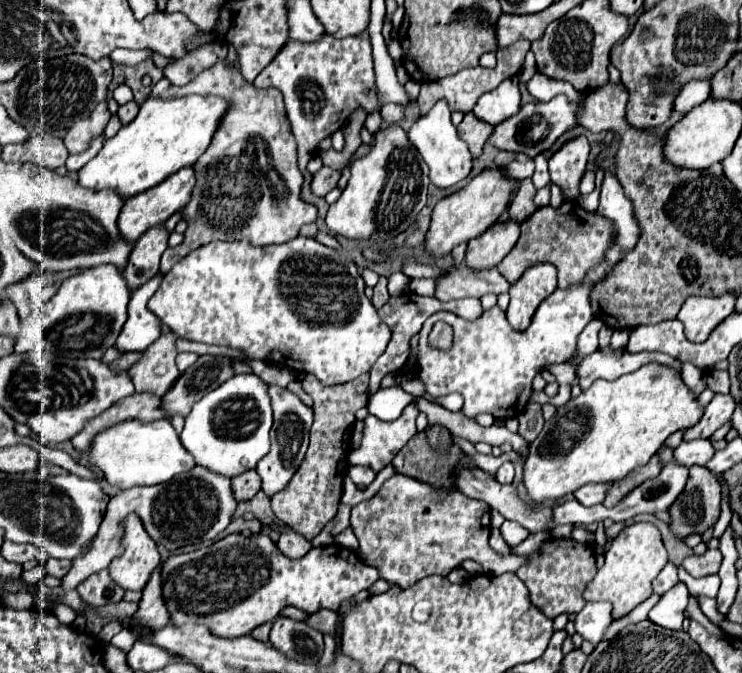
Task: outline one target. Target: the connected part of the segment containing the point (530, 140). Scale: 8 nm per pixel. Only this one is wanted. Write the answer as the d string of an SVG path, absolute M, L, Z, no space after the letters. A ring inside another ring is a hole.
M555 96L551 102L533 102L519 110L519 114L507 118L505 122L495 126L495 132L489 138L489 144L497 146L499 150L509 152L523 152L529 158L549 150L559 136L573 130L577 126L577 112L581 110L583 102L569 102L567 96Z

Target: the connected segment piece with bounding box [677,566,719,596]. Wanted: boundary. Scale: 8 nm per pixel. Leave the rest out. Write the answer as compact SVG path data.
M677 566L679 570L679 580L689 586L691 594L705 594L705 596L717 596L719 590L719 576L707 576L707 578L691 578L687 572L681 570L681 566Z

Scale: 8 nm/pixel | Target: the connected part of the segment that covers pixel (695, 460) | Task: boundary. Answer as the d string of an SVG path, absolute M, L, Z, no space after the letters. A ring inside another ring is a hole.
M697 439L689 442L682 442L674 450L674 459L681 462L683 466L705 466L711 456L715 454L709 439Z

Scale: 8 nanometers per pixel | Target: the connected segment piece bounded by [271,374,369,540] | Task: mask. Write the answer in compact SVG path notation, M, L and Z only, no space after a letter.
M361 374L359 378L337 386L323 386L315 376L307 376L303 380L303 390L315 402L313 404L315 422L311 426L309 450L299 470L291 478L289 486L271 498L271 508L279 522L299 532L307 540L313 540L337 514L343 478L347 476L349 436L351 436L351 426L355 422L353 414L367 404L369 398L367 388L369 388L369 374Z

